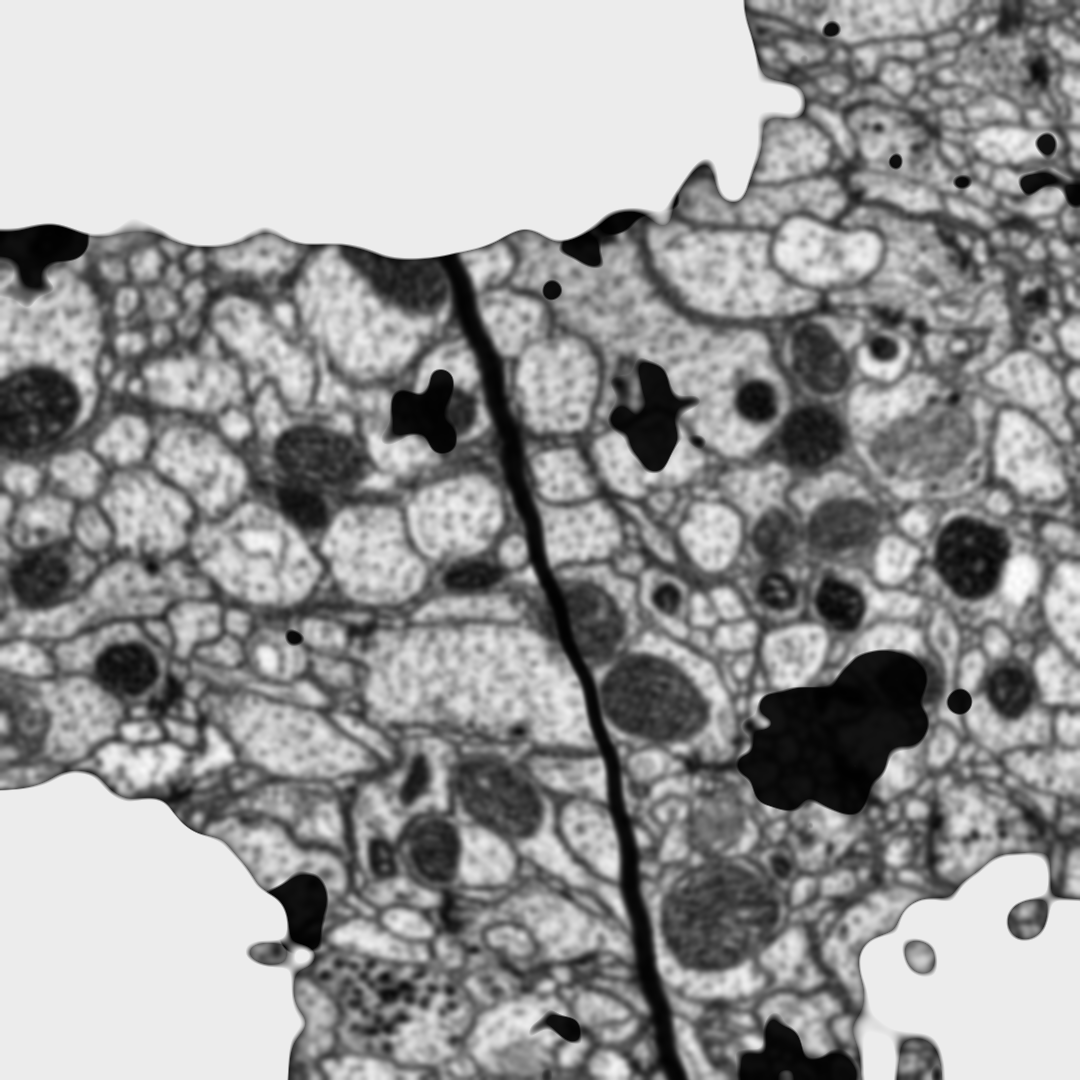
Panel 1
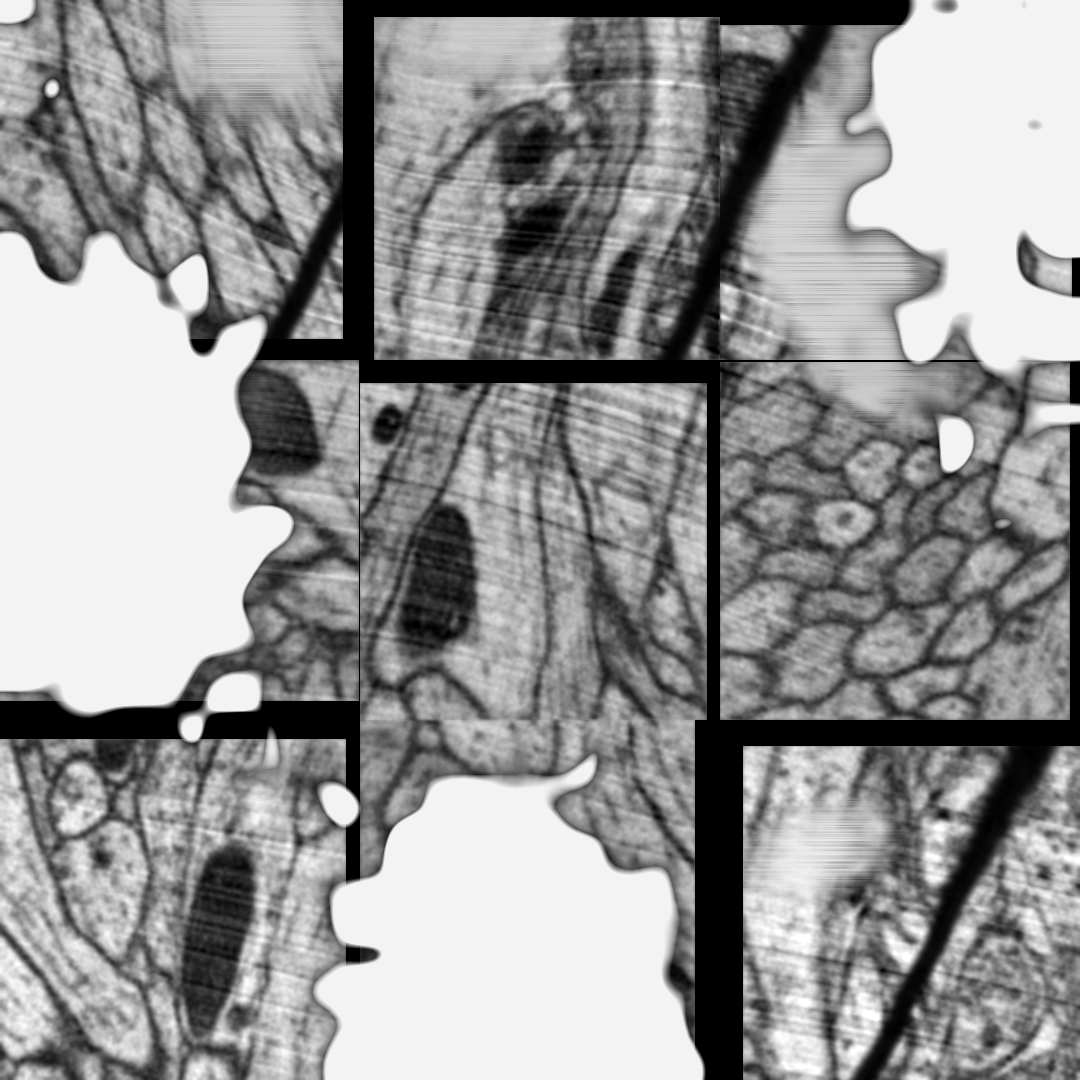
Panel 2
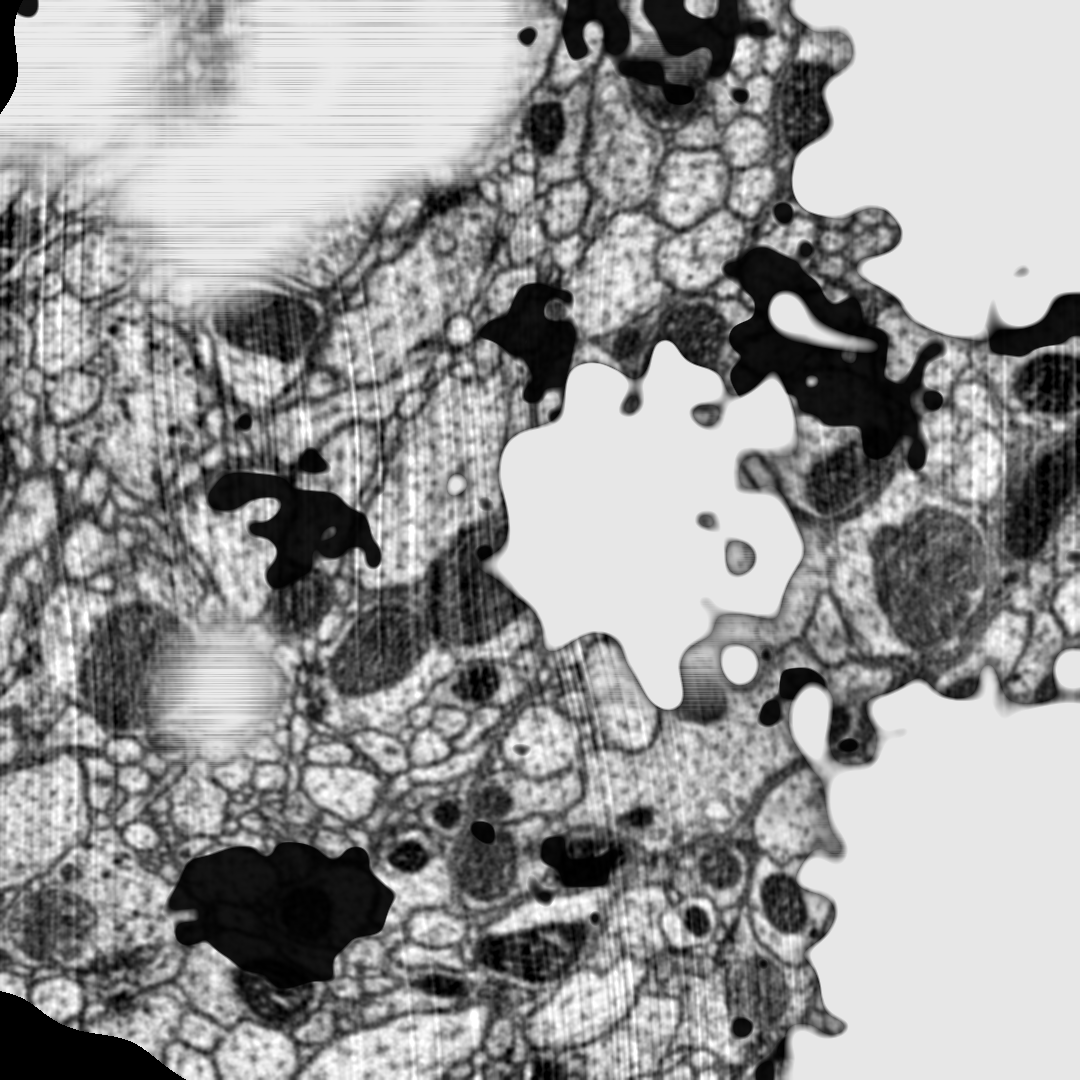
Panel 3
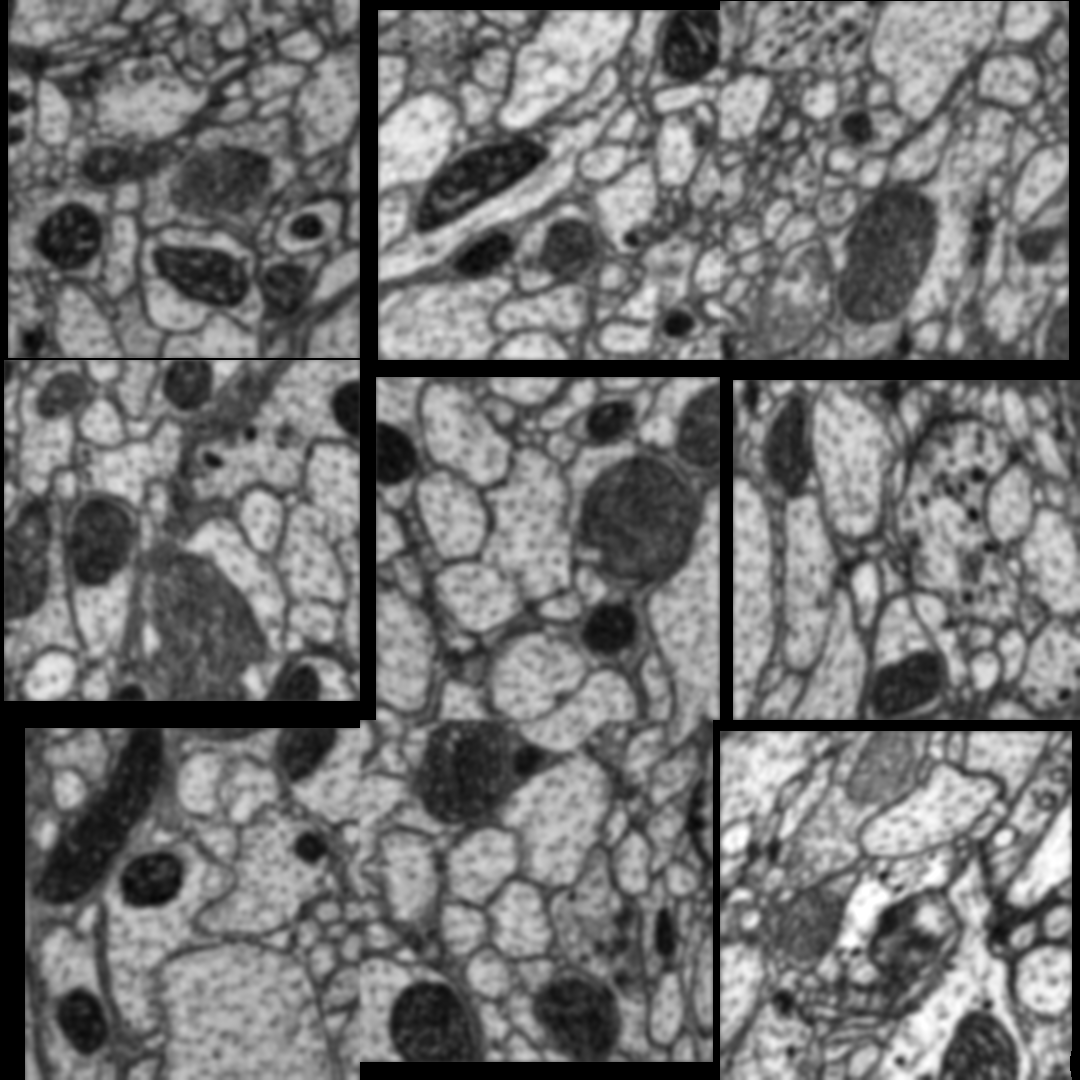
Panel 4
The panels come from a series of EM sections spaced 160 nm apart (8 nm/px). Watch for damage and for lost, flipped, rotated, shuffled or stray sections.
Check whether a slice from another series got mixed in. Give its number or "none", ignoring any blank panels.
2

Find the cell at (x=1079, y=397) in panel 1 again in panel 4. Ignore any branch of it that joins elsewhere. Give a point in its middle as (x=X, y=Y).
(x=303, y=46)

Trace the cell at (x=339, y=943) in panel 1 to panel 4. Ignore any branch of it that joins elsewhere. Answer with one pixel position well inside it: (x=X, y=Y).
(x=1012, y=645)

